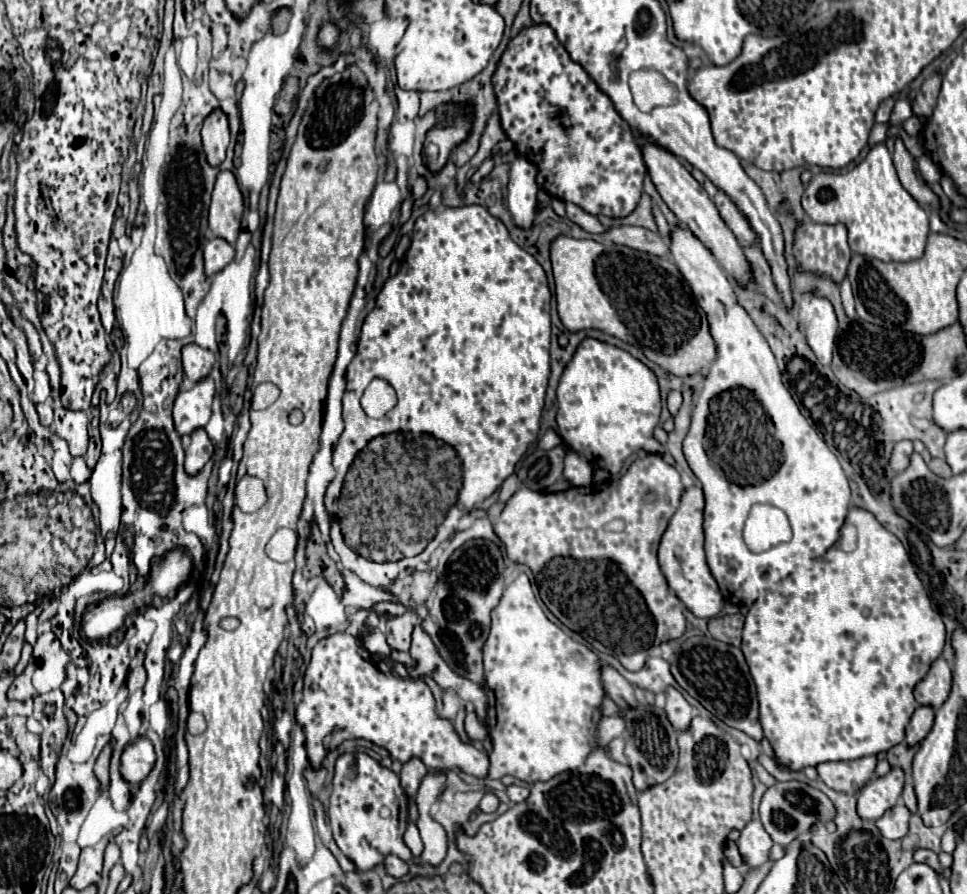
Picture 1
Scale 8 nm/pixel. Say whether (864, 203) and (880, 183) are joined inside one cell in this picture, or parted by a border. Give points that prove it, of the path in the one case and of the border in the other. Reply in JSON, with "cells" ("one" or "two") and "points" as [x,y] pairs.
{"cells":"one","points":[[865,192]]}

